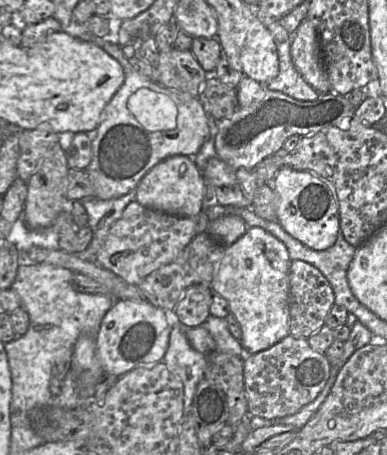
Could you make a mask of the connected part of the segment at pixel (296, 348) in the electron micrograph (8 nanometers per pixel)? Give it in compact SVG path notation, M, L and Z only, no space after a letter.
M291 334L268 349L246 353L244 362L244 388L248 402L248 414L265 419L280 418L297 413L303 406L313 401L325 386L331 363L325 353L314 350L307 339L295 338Z

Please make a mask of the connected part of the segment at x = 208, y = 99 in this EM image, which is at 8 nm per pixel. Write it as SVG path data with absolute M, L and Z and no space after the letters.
M216 70L206 72L206 81L197 98L205 112L217 120L231 116L238 108L237 89L221 82Z

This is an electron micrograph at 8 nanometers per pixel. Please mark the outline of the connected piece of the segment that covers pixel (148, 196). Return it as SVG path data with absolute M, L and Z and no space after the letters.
M175 155L168 157L140 180L136 187L136 200L143 206L169 214L196 218L203 210L205 179L194 162L194 157Z

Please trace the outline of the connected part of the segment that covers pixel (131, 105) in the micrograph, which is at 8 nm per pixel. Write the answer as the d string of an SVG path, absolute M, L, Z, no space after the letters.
M140 88L128 100L128 108L148 131L172 130L177 125L177 107L167 95Z

